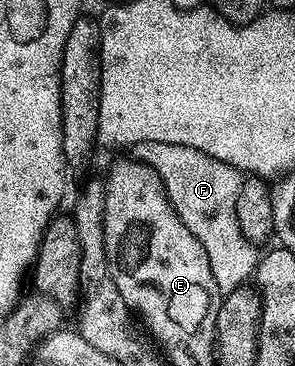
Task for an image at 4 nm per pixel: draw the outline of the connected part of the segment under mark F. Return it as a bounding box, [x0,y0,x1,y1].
[131,142,259,295]

